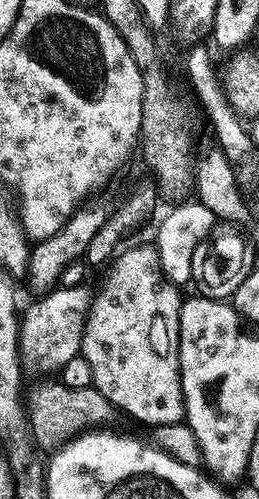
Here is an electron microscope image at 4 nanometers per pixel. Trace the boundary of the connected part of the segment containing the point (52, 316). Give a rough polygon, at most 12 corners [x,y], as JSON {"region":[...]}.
{"region":[[45,292],[20,324],[20,351],[58,371],[81,356],[94,293]]}

